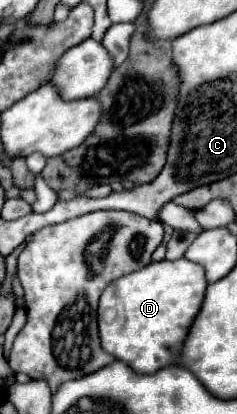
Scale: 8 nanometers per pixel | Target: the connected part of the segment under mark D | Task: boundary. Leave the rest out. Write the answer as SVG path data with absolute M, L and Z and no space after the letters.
M186 258L168 262L150 262L148 266L130 272L118 280L112 280L100 298L98 308L98 334L100 344L108 354L112 354L116 360L126 362L136 374L152 374L164 366L170 366L176 362L182 342L188 334L188 328L198 314L204 298L206 282L204 282L204 270L196 266L194 262L188 262Z

